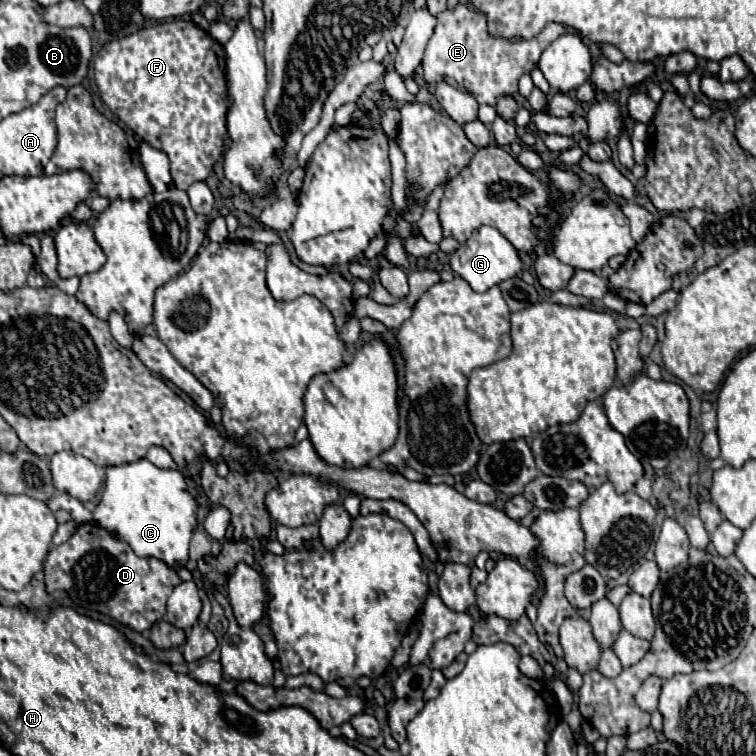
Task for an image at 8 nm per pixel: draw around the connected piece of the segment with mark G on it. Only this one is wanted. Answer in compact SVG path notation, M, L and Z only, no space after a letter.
M480 226L466 244L462 244L452 256L450 256L450 266L452 270L462 276L474 292L486 292L488 288L520 274L522 270L522 260L516 252L516 248L492 226Z

